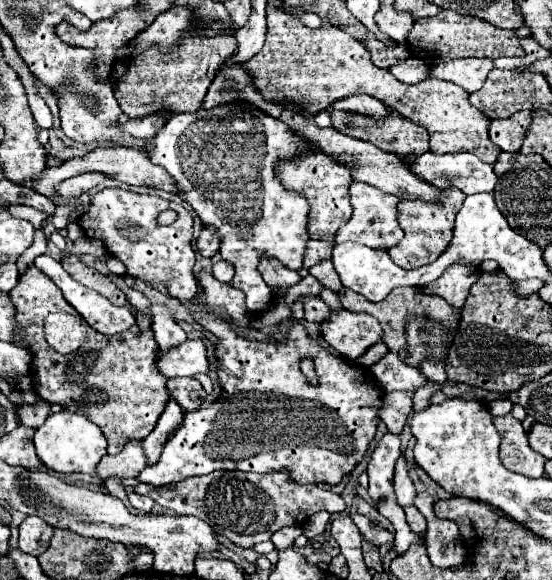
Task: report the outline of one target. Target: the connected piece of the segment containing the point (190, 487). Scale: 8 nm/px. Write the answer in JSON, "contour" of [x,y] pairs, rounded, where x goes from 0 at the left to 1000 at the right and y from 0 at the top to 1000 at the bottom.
{"contour":[[[386,814],[379,821],[339,824],[306,838],[248,834],[241,848],[274,855],[295,876],[310,876],[321,886],[346,886],[389,910],[393,924],[411,928],[426,941],[458,945],[466,934],[487,931],[502,914],[516,907],[549,907],[571,883],[592,879],[596,886],[621,886],[629,879],[621,859],[574,834],[534,834],[520,814],[455,817],[455,814]]]}

